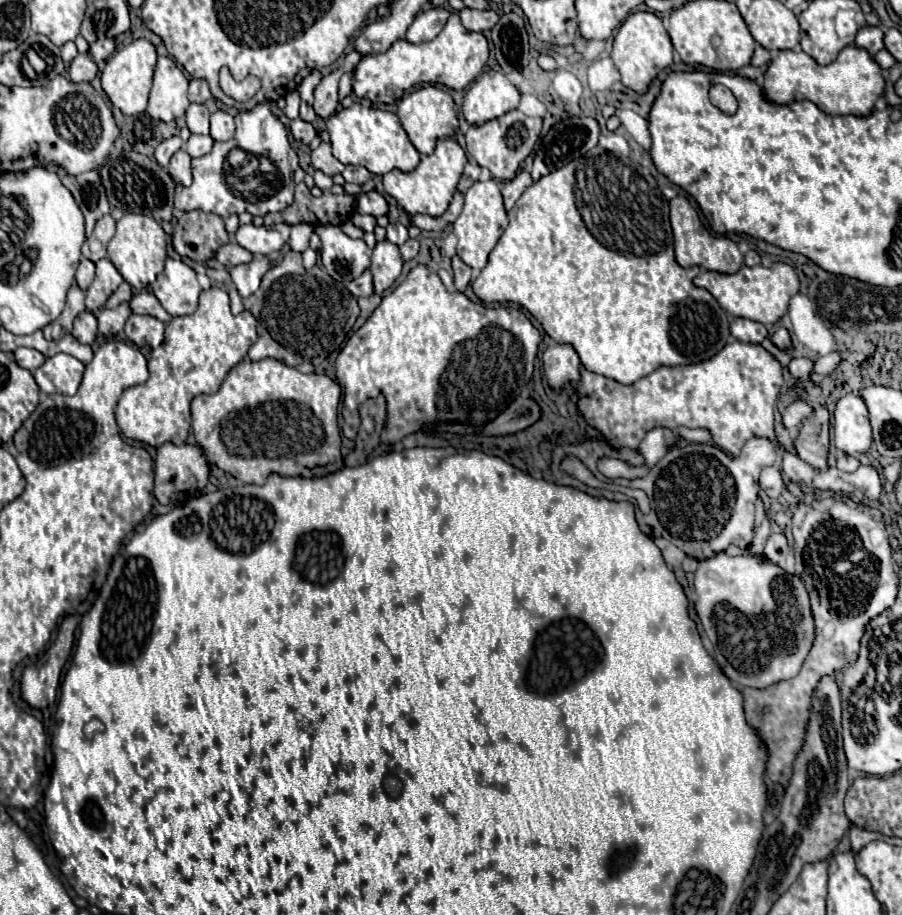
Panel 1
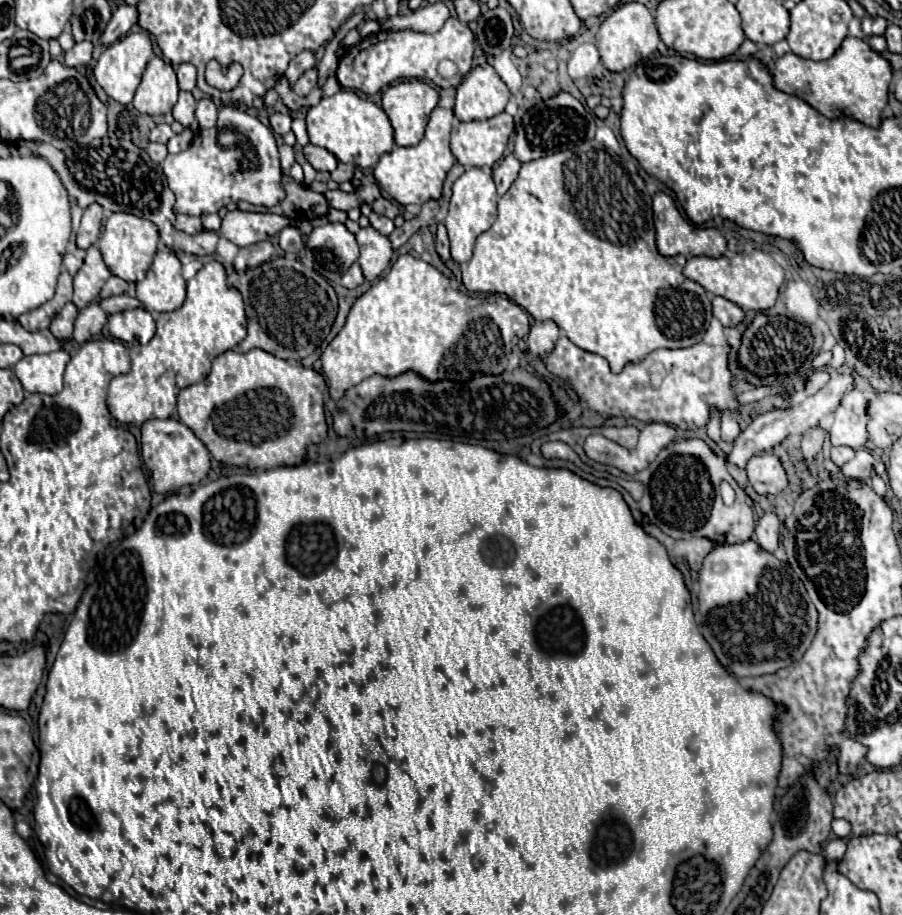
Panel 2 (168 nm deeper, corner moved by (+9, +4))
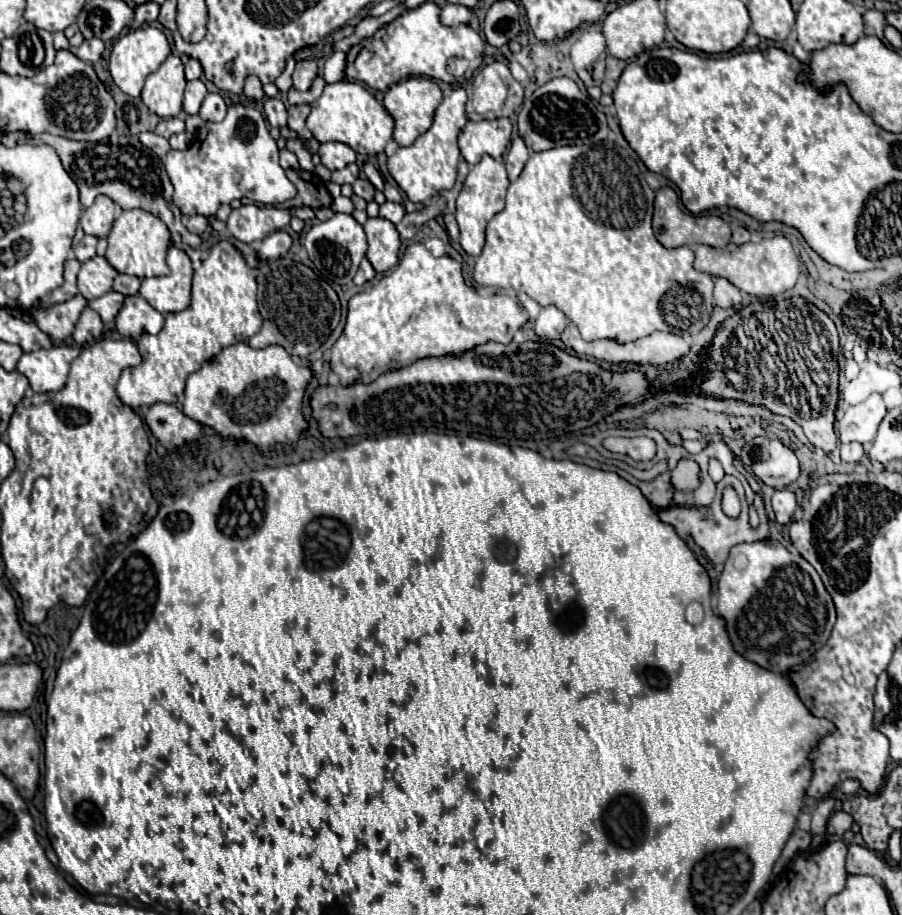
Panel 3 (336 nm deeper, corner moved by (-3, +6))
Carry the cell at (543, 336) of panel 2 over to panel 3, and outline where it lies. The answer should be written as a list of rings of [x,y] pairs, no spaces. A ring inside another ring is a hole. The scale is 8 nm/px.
[[[546,306],[536,318],[534,332],[542,340],[558,340],[560,334],[564,332],[564,326],[566,326],[566,316],[556,306]]]

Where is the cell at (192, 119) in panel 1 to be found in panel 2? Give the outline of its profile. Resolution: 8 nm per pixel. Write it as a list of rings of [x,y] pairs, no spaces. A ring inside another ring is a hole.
[[[180,92],[178,96],[178,102],[172,110],[174,114],[174,120],[180,122],[182,126],[190,126],[192,120],[194,120],[194,110],[196,110],[196,100],[190,92]]]

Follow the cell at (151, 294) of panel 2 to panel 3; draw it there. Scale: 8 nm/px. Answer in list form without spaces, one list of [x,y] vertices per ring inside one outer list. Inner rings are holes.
[[[168,248],[170,274],[144,278],[140,286],[140,296],[148,300],[158,312],[180,312],[190,304],[190,282],[192,282],[192,262],[184,250]]]

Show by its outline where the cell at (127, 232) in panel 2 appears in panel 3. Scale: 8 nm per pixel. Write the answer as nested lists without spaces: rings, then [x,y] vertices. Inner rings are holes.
[[[132,208],[132,210],[124,210],[114,220],[114,226],[108,234],[108,250],[104,256],[122,274],[150,278],[150,276],[168,274],[168,264],[166,264],[166,250],[168,248],[170,248],[168,226],[160,218],[156,218],[154,214],[140,210],[140,208]]]

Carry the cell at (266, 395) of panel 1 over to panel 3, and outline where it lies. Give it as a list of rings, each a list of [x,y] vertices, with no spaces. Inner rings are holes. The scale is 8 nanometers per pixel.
[[[238,342],[226,346],[198,372],[188,376],[182,410],[192,420],[210,426],[222,438],[230,438],[236,444],[250,442],[260,452],[266,452],[276,444],[298,442],[300,434],[308,428],[302,400],[312,376],[312,370],[294,364],[282,346],[254,350]]]

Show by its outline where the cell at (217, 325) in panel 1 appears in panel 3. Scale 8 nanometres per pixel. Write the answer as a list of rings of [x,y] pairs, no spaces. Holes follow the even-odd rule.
[[[220,242],[210,250],[202,268],[194,272],[192,304],[182,312],[172,312],[164,320],[164,328],[156,334],[144,334],[138,340],[142,364],[126,368],[118,380],[118,398],[132,408],[152,406],[156,402],[180,406],[184,402],[186,378],[200,366],[220,354],[222,348],[246,342],[262,326],[256,306],[256,280],[250,268],[230,242]]]

